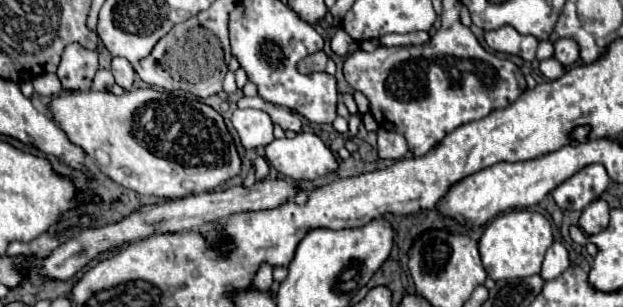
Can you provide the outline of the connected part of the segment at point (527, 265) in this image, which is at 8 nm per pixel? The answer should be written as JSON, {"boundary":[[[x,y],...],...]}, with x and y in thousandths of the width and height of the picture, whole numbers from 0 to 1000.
{"boundary":[[[817,684],[801,697],[782,730],[769,782],[769,821],[785,906],[791,912],[846,906],[868,886],[872,834],[884,795],[888,795],[888,756],[875,704],[852,684]]]}

